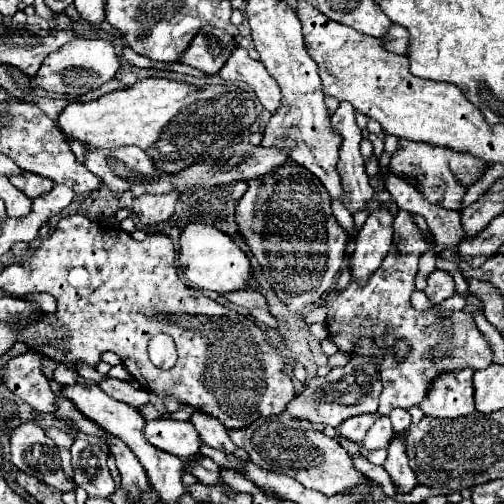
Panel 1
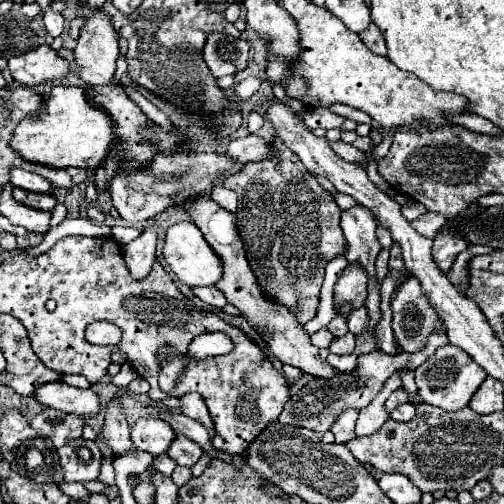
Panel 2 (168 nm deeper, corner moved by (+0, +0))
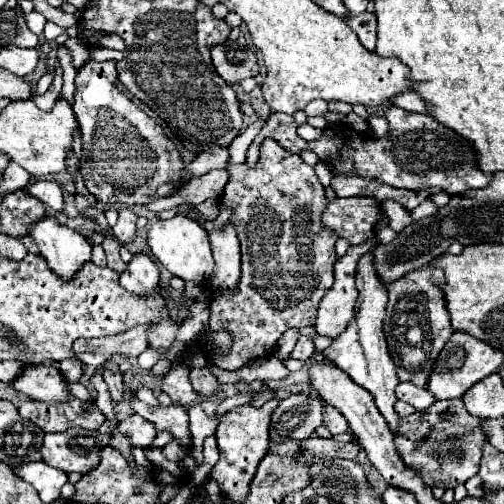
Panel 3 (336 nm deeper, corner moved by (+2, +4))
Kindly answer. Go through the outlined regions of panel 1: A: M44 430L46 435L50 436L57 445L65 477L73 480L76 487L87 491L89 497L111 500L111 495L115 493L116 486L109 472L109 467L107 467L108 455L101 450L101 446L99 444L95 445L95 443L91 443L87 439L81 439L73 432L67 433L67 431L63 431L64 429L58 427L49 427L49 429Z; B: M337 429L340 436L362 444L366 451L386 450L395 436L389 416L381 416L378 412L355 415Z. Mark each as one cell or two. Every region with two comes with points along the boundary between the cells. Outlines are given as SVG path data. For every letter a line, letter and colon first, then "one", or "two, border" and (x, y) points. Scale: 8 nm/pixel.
A: two, border (75, 435), (69, 447), (73, 479)
B: two, border (382, 416), (366, 431), (365, 436), (361, 440), (362, 443)

